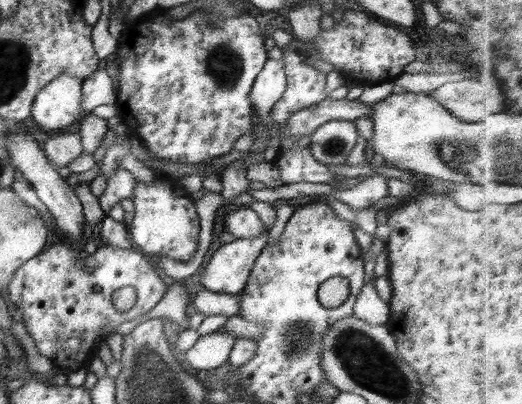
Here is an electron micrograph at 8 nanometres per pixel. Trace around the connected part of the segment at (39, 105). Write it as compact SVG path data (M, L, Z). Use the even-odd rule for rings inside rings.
M61 74L45 85L33 98L31 119L46 132L63 129L81 119L83 80Z

